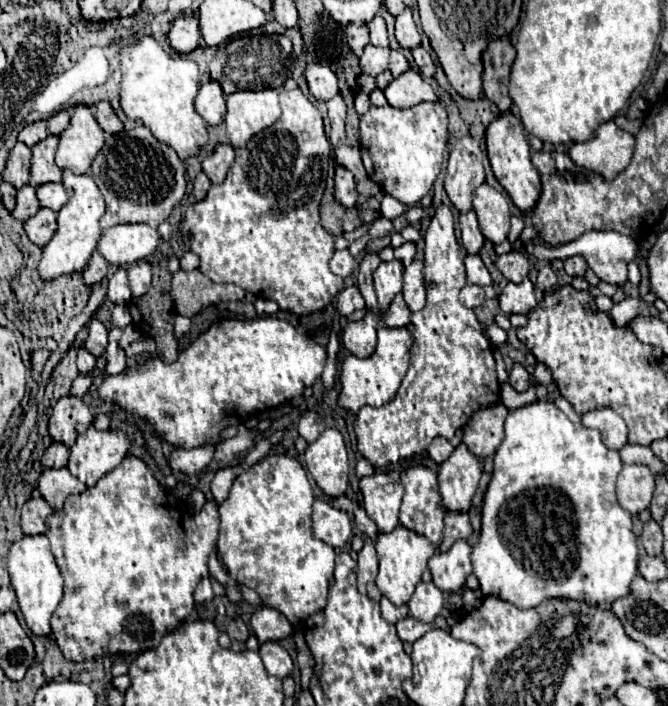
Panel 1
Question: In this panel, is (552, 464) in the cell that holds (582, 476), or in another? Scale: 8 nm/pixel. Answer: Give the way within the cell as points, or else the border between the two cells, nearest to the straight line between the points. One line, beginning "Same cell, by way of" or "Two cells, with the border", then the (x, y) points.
Same cell, by way of (566, 476)

